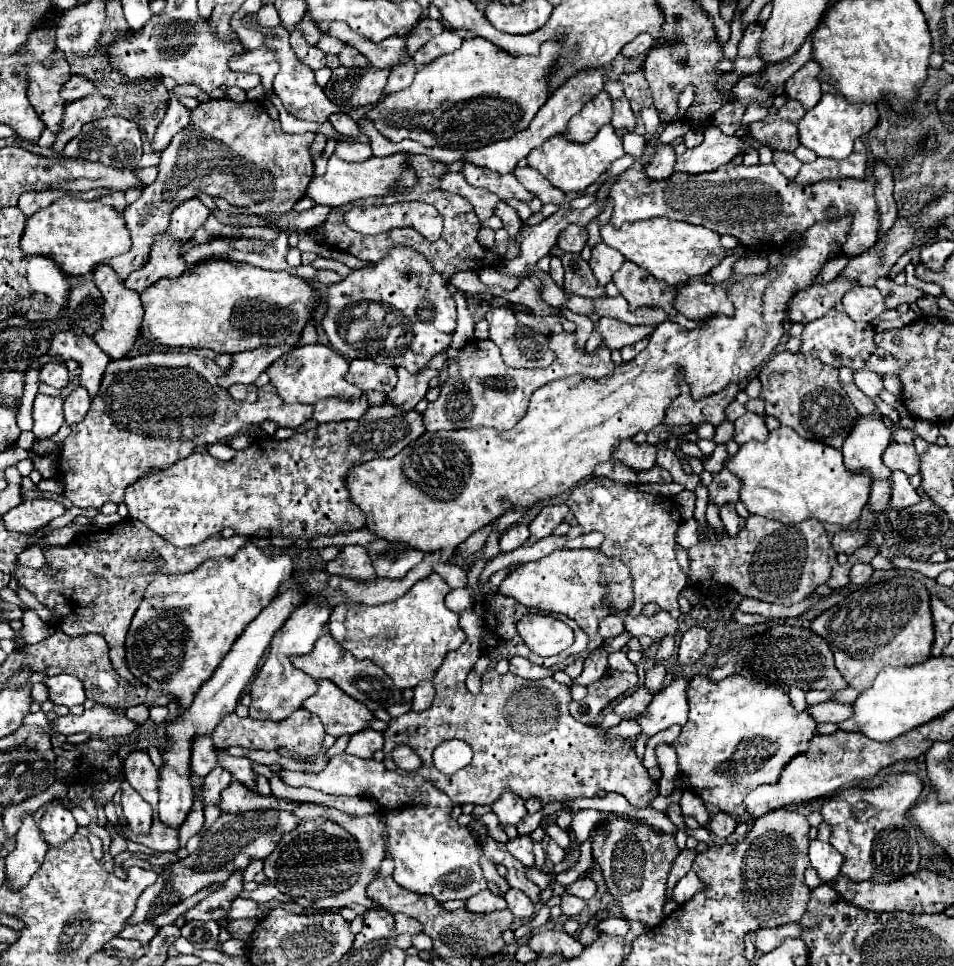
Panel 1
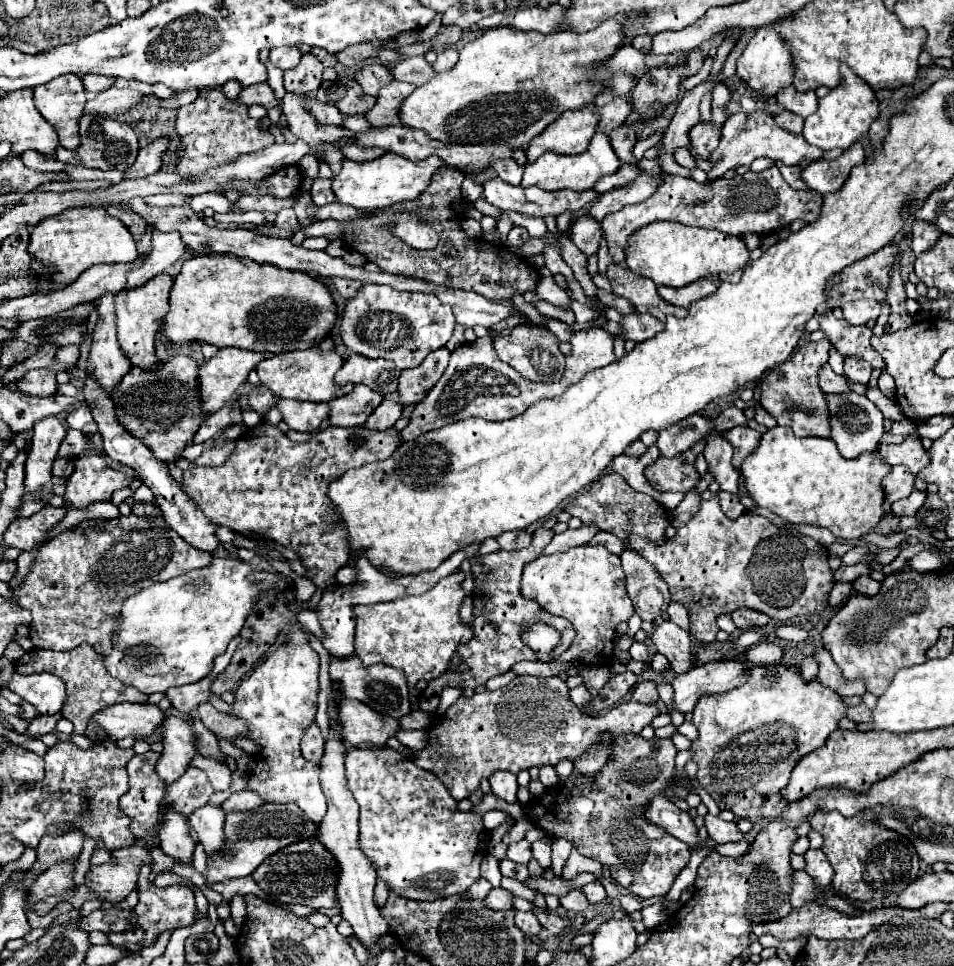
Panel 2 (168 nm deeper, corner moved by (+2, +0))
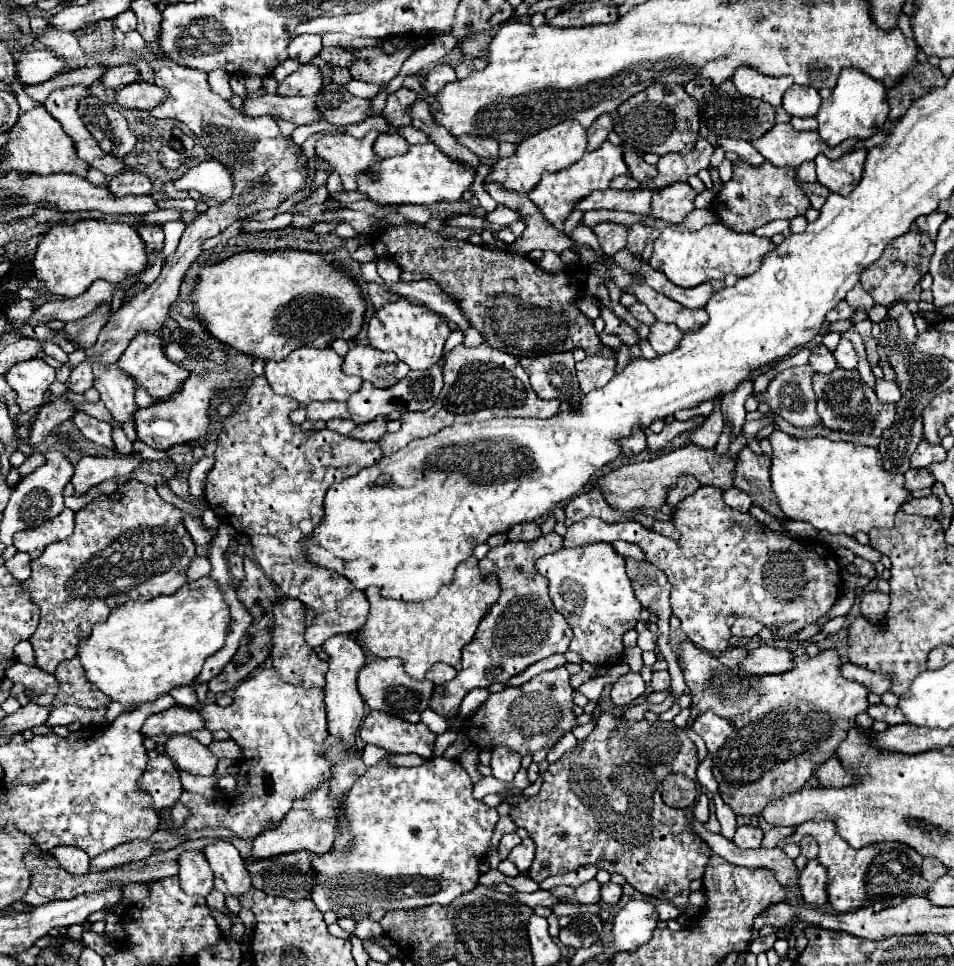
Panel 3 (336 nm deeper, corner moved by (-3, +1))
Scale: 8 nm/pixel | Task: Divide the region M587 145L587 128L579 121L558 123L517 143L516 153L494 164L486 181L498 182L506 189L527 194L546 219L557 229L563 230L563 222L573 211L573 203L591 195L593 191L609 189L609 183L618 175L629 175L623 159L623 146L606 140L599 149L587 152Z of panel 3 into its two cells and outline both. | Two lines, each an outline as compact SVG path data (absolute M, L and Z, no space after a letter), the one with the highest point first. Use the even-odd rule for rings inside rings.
M569 120L558 123L554 127L539 131L537 135L532 135L529 139L517 143L516 153L512 157L502 158L499 163L494 164L486 181L498 182L503 184L506 189L527 194L538 185L539 179L545 171L556 172L567 169L569 165L579 161L587 152L587 145L587 128L584 128L579 121Z
M609 140L604 141L599 149L586 152L579 161L569 165L567 169L562 169L556 172L542 173L538 185L534 186L529 193L528 198L532 200L546 216L546 219L557 227L563 230L563 222L569 217L573 211L573 203L579 199L591 195L593 191L603 191L609 189L609 183L618 175L629 175L628 167L623 159L623 146L616 146L610 143Z

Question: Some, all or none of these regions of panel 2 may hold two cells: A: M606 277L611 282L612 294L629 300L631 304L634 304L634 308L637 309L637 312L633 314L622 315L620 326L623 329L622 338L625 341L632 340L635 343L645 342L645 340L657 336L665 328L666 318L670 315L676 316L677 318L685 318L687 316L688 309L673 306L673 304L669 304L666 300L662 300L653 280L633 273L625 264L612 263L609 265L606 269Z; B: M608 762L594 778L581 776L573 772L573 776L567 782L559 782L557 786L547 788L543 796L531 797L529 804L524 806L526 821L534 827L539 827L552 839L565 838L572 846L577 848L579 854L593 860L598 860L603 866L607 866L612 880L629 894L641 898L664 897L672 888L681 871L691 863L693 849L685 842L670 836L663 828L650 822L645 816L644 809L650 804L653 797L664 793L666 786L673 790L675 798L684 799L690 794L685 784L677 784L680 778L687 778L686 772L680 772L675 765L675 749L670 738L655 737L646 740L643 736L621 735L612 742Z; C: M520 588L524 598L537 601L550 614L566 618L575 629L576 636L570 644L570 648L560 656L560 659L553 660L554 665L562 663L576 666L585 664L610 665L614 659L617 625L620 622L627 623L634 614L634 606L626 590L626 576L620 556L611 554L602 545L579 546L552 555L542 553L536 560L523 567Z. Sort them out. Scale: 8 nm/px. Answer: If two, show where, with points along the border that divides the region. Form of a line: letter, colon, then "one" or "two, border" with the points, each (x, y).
A: two, border (637, 312), (652, 314), (665, 323)
B: one
C: one

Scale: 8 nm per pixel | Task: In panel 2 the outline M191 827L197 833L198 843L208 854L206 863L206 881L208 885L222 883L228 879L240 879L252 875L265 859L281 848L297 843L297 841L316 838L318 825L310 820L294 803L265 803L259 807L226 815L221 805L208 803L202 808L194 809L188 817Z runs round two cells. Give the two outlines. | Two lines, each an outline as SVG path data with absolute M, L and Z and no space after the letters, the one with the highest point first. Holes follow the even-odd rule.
M212 803L202 805L202 808L194 809L194 812L190 813L188 821L197 833L198 843L205 848L207 854L223 850L223 845L226 843L225 818L226 812L222 810L221 805Z
M265 803L253 810L240 810L226 815L224 832L226 843L223 845L223 850L208 854L206 859L208 872L205 878L209 886L228 879L240 879L252 875L265 859L281 851L281 848L297 841L316 838L318 825L314 820L310 820L297 804Z

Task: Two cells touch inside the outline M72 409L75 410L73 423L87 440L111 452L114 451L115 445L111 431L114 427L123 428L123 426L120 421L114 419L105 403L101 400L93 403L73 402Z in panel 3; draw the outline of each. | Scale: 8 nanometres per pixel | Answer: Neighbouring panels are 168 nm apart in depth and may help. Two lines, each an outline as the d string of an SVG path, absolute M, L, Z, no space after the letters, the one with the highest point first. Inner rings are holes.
M101 400L93 403L91 403L90 401L84 401L84 403L73 402L72 409L74 409L75 412L83 412L83 414L88 414L94 416L96 419L106 421L106 423L108 423L108 425L111 425L112 428L123 428L122 423L114 419L112 413L108 411L105 403L103 403Z
M75 412L73 418L73 423L87 440L111 452L114 451L115 445L112 441L111 431L113 428L111 425L108 425L106 421L96 419L94 416L83 414L83 412Z

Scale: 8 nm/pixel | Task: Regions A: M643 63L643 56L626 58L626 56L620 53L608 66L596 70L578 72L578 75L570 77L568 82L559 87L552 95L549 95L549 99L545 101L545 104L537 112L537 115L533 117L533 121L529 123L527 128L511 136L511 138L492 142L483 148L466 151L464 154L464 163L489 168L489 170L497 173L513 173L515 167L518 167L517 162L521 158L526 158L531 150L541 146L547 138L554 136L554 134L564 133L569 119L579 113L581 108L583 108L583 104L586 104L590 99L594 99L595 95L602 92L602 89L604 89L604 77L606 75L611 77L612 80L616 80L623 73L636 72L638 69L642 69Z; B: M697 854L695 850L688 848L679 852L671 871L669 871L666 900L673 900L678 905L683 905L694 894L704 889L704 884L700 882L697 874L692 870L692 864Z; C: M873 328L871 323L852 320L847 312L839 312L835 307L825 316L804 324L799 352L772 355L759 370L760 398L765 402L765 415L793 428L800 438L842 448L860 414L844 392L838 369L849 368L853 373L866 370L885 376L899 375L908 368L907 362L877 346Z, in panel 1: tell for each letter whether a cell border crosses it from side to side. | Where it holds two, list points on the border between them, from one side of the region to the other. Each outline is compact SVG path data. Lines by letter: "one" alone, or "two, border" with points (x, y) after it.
A: one
B: two, border (691, 870), (689, 869), (674, 884), (671, 890), (672, 899)
C: two, border (799, 352), (814, 353), (824, 363), (837, 369)

